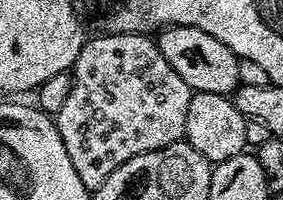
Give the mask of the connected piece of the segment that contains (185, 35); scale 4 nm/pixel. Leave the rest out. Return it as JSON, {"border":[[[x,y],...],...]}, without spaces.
{"border":[[[166,26],[159,31],[160,38],[155,39],[156,47],[166,56],[166,64],[178,72],[178,76],[186,81],[187,86],[195,93],[214,92],[215,94],[233,95],[241,85],[241,59],[222,41],[208,32],[193,26]]]}

